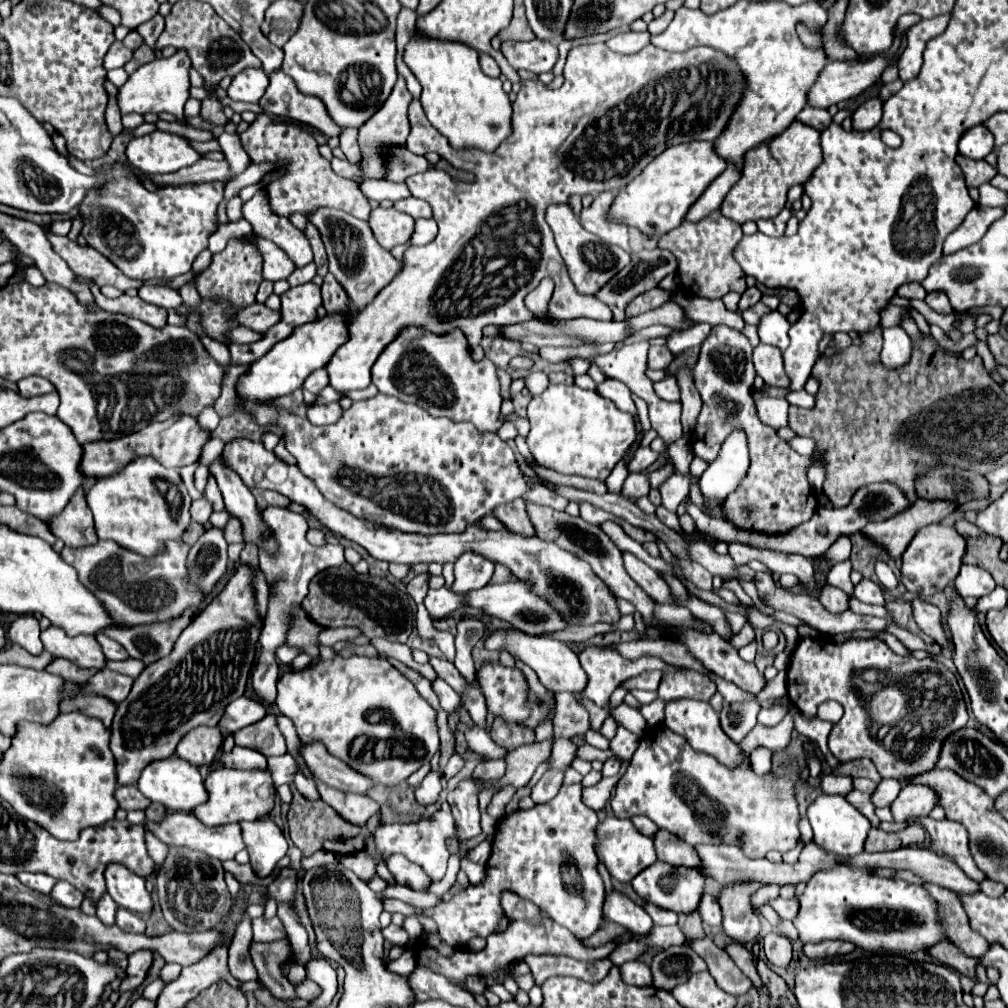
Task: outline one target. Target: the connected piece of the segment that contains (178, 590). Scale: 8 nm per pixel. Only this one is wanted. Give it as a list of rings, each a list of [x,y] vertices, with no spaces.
[[[100,540],[82,548],[62,548],[60,558],[76,568],[80,582],[86,588],[92,588],[92,592],[96,592],[96,596],[100,596],[100,600],[120,616],[120,620],[128,620],[128,624],[136,626],[170,622],[180,618],[188,608],[200,610],[204,606],[206,592],[186,580],[188,552],[188,544],[168,540],[164,544],[164,552],[146,558],[112,540]]]

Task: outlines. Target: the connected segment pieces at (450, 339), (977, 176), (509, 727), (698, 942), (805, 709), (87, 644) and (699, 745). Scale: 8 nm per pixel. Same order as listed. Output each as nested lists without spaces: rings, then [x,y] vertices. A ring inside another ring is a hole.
[[[408,328],[408,332],[402,332],[380,354],[372,366],[372,382],[382,394],[418,404],[432,416],[468,420],[480,432],[498,432],[502,426],[502,398],[496,368],[488,358],[480,362],[470,358],[466,336],[460,330],[436,336],[432,332],[420,332],[420,328]]]
[[[958,154],[956,162],[966,176],[966,186],[978,188],[978,186],[982,186],[984,182],[990,182],[996,176],[996,168],[992,168],[986,160],[972,160],[972,158]]]
[[[496,720],[492,724],[490,736],[498,746],[502,746],[506,750],[514,750],[522,744],[534,742],[534,732],[528,732],[526,728],[520,728],[518,724],[506,724],[502,720]]]
[[[708,936],[696,938],[688,946],[692,946],[692,950],[706,960],[708,972],[724,992],[730,992],[732,996],[742,996],[752,988],[748,976],[742,974],[742,970],[734,964],[734,960],[722,948],[718,948],[712,942],[712,938]]]
[[[824,636],[798,638],[790,654],[786,682],[790,702],[806,718],[816,718],[818,706],[828,700],[836,700],[844,706],[844,718],[834,724],[828,738],[830,752],[840,762],[870,758],[882,778],[896,778],[900,782],[904,782],[908,776],[932,770],[944,736],[948,736],[948,732],[956,732],[956,728],[964,728],[968,722],[958,678],[952,670],[948,670],[942,662],[928,658],[916,660],[914,656],[898,656],[876,638],[850,638],[846,642],[834,642]]]
[[[48,626],[42,630],[40,640],[44,650],[50,652],[54,658],[66,658],[80,668],[104,668],[106,660],[100,652],[100,644],[94,636],[76,636],[70,638],[60,626]]]
[[[698,700],[666,702],[666,706],[664,706],[664,726],[668,726],[672,732],[678,732],[680,736],[684,736],[692,748],[716,756],[722,764],[742,764],[742,762],[746,762],[746,758],[740,754],[738,744],[728,740],[728,736],[724,736],[724,730],[720,728],[718,714],[712,710],[712,706],[708,702],[698,702]]]

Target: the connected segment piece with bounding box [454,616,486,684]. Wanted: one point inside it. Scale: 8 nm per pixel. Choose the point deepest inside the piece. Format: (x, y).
(470, 630)

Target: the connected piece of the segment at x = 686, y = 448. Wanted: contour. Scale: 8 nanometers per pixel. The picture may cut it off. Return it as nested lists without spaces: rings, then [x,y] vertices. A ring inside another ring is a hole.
[[[680,438],[678,442],[674,440],[672,446],[668,448],[670,450],[670,458],[674,460],[674,466],[680,474],[686,474],[688,472],[688,466],[692,462],[692,448],[690,448],[690,442],[686,438]]]

